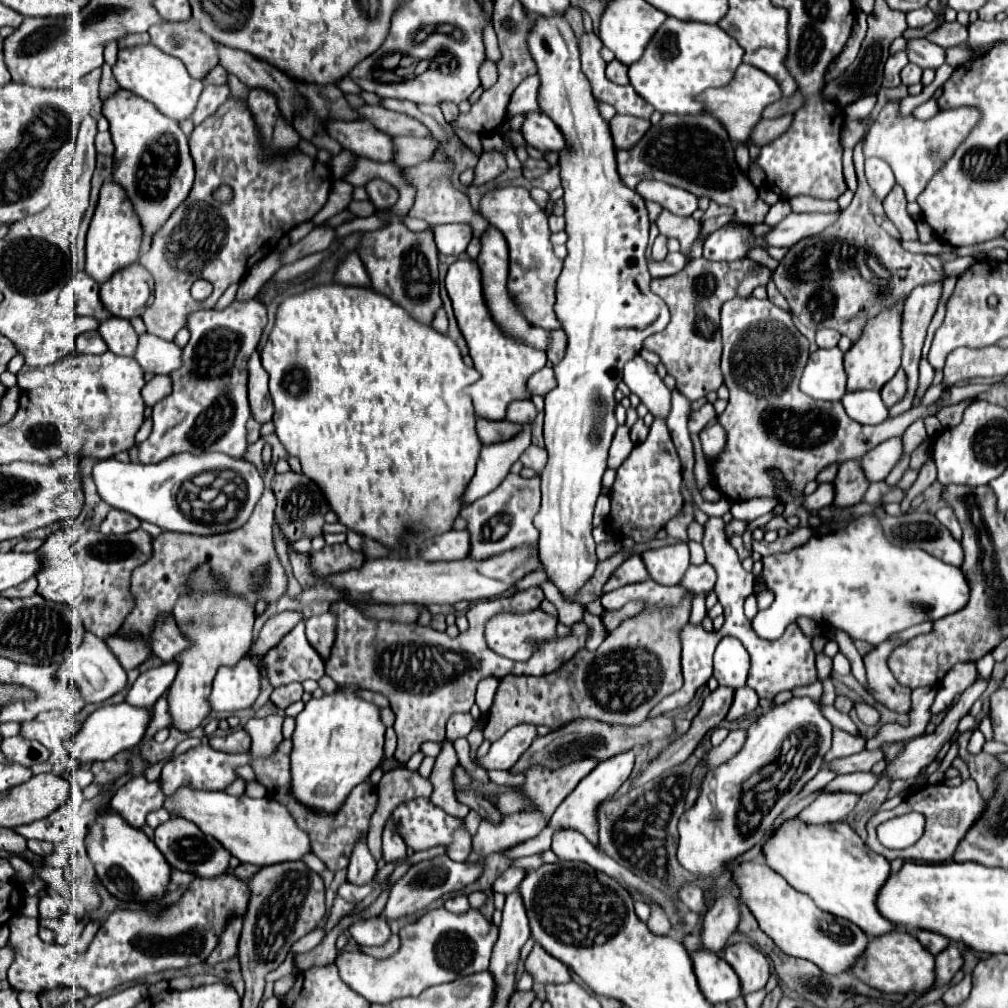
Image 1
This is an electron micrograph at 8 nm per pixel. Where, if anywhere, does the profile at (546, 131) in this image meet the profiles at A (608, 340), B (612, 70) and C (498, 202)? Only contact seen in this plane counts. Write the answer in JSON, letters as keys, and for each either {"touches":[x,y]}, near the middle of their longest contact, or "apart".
{"A":{"touches":[558,127]},"B":"apart","C":"apart"}

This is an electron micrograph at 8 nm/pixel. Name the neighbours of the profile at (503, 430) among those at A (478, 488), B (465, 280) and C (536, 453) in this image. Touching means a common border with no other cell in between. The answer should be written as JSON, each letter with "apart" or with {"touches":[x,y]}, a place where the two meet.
{"A":{"touches":[505,440]},"B":{"touches":[491,419]},"C":"apart"}

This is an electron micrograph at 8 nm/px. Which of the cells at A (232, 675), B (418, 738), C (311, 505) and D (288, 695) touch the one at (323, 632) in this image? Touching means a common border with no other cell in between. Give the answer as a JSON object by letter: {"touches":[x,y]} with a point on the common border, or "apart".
{"A":"apart","B":{"touches":[335,634]},"C":"apart","D":"apart"}

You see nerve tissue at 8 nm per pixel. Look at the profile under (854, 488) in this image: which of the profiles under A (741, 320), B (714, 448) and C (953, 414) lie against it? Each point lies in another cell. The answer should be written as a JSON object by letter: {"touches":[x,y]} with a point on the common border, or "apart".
{"A":{"touches":[847,461]},"B":"apart","C":"apart"}

